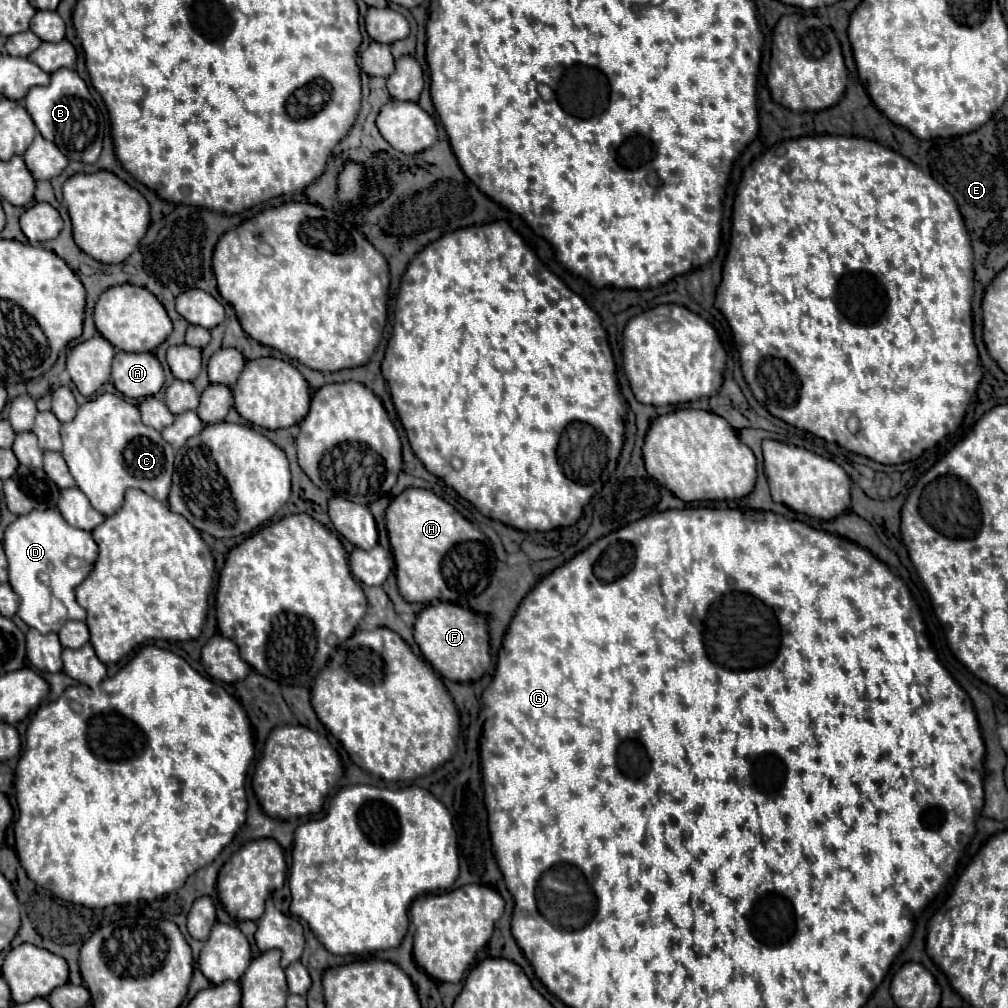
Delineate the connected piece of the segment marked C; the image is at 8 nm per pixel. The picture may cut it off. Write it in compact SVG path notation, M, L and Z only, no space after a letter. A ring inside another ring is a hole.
M99 394L79 406L73 432L61 432L63 458L77 486L103 516L115 514L123 504L127 488L139 488L155 500L167 502L173 476L175 450L161 438L159 430L141 422L139 408L115 394Z

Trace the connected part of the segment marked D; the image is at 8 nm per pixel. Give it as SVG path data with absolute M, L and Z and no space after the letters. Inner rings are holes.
M47 508L47 510L31 510L29 514L19 516L13 524L7 526L5 538L3 538L3 548L9 560L9 584L21 598L19 606L19 616L21 620L37 628L41 634L47 632L57 632L61 624L43 624L41 614L49 610L49 598L51 598L51 588L45 586L39 580L39 574L49 574L51 582L55 582L55 596L67 606L67 620L85 620L87 612L77 604L73 588L91 572L93 562L97 558L97 544L91 538L91 532L85 532L81 528L69 526L57 508ZM77 558L81 564L77 568L69 568L67 560Z

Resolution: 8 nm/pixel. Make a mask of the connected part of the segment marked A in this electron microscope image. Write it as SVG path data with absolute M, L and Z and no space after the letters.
M117 352L111 382L127 398L145 398L161 390L165 374L151 352Z

